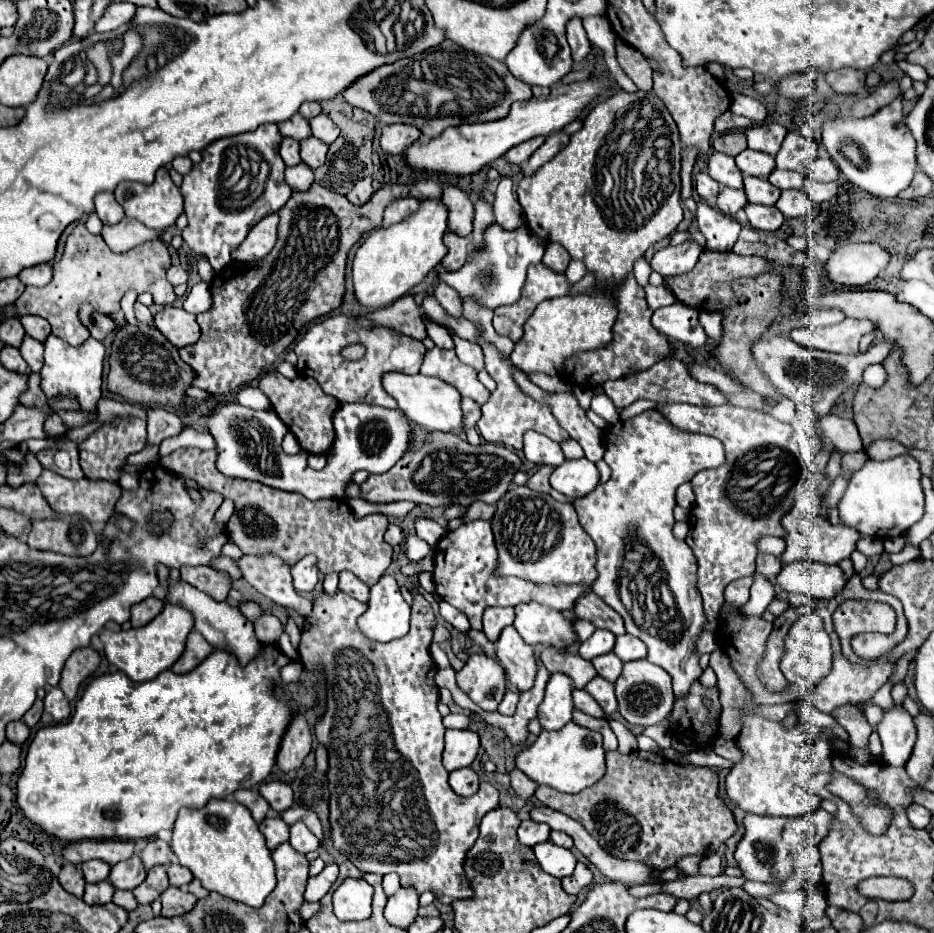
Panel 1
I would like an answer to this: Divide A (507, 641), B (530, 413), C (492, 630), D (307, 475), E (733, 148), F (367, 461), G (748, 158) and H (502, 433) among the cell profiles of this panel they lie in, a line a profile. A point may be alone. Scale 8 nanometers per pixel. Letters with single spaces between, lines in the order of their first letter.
A
B H
C
D F
E
G

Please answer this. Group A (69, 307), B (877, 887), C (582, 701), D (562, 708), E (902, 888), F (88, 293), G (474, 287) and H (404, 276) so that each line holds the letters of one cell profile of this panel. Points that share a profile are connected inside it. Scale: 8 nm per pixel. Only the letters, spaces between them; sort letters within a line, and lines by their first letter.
A F
B E
C
D
G
H

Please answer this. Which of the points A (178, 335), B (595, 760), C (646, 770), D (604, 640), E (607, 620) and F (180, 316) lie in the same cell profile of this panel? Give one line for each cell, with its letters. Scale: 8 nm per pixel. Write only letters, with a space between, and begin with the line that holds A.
A F
B
C
D
E

